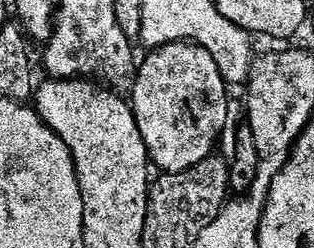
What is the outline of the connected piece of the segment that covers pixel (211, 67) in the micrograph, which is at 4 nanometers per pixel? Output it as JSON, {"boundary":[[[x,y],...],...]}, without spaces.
{"boundary":[[[192,41],[163,45],[148,56],[136,70],[131,104],[149,160],[164,174],[189,170],[214,152],[215,141],[224,134],[228,86],[215,59]]]}

